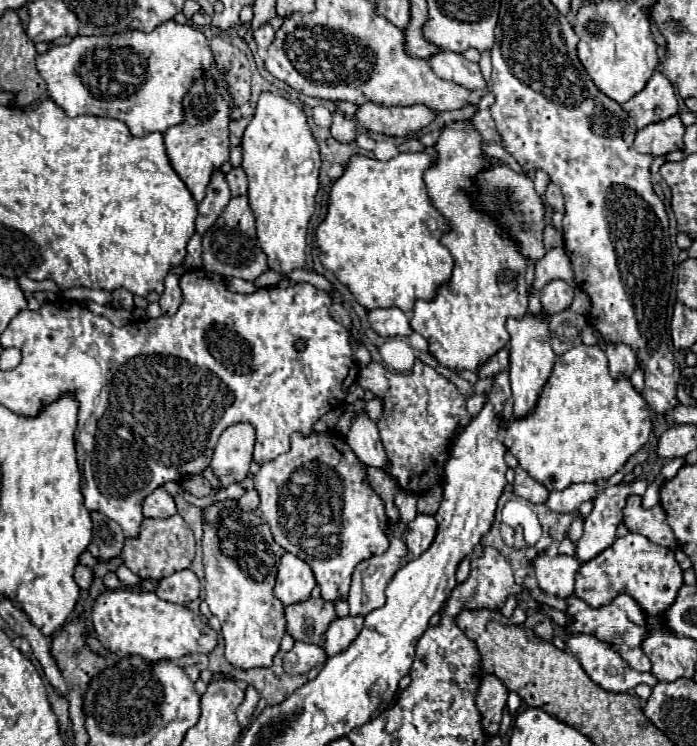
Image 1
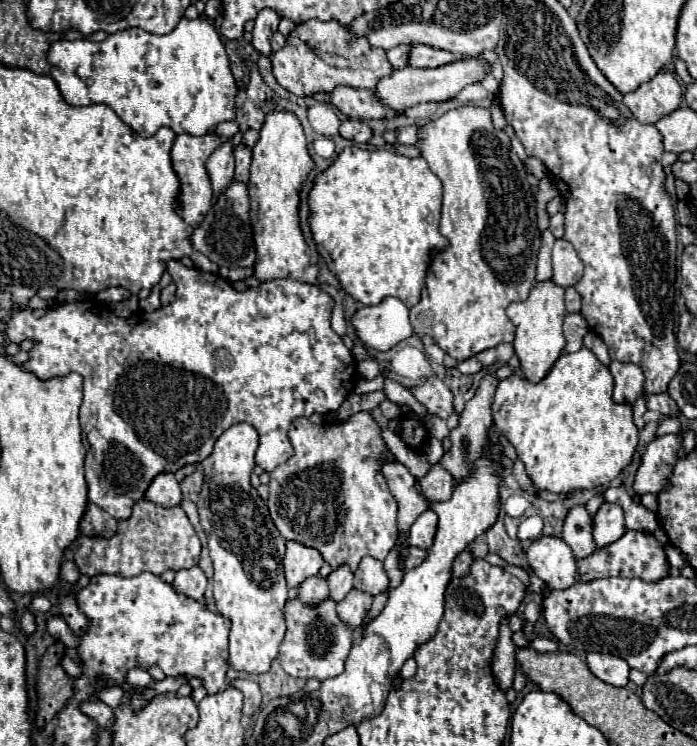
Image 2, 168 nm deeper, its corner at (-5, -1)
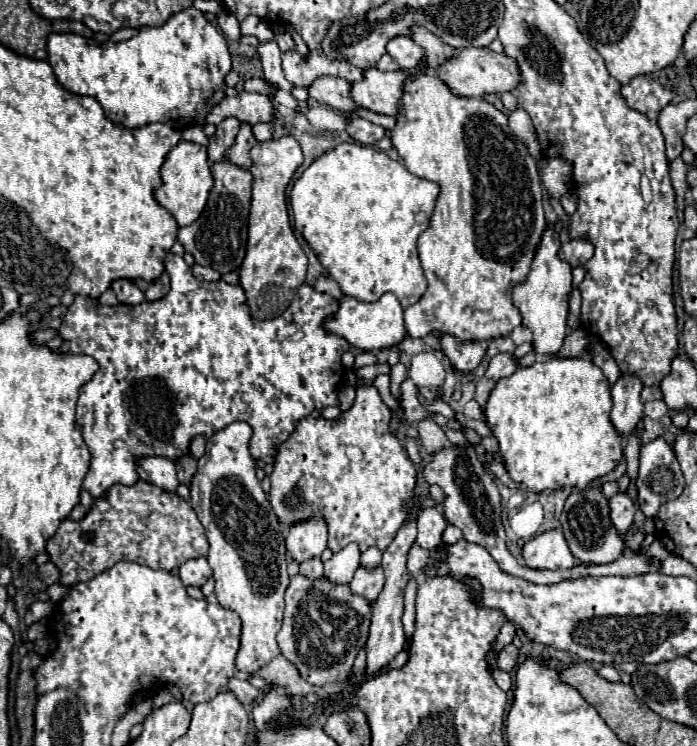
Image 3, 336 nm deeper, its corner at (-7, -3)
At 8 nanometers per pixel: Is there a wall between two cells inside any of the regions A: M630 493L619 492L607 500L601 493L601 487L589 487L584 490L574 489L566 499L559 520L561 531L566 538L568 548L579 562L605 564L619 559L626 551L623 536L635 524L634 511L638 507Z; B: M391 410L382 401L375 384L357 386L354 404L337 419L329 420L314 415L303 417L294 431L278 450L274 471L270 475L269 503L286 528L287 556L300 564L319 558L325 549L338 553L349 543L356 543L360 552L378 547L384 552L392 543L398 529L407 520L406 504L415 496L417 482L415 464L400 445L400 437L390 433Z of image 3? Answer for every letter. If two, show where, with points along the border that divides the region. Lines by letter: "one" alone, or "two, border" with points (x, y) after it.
A: two, border (608, 500), (608, 516), (615, 530), (622, 536)
B: two, border (286, 529), (293, 523), (318, 516), (326, 524), (327, 548)

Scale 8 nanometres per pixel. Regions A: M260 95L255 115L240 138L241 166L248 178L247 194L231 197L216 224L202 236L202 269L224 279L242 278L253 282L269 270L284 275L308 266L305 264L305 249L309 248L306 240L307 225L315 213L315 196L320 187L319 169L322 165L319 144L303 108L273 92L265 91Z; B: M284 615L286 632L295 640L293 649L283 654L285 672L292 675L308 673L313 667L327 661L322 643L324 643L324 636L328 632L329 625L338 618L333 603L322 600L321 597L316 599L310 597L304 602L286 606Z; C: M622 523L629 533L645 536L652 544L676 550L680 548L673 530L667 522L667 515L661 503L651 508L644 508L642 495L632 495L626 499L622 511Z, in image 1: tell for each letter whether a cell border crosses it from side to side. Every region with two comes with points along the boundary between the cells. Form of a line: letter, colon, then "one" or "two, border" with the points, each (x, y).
A: two, border (246, 196), (248, 205), (255, 218), (256, 240), (266, 255), (267, 264), (270, 269)
B: two, border (295, 641), (304, 641), (321, 646)
C: one

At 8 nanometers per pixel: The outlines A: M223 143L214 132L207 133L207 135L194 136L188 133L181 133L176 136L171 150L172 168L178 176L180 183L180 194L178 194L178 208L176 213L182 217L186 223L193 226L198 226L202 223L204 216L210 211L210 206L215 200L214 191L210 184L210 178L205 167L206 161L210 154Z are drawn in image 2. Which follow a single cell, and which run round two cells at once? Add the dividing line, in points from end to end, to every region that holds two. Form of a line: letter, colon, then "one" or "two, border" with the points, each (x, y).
A: one

